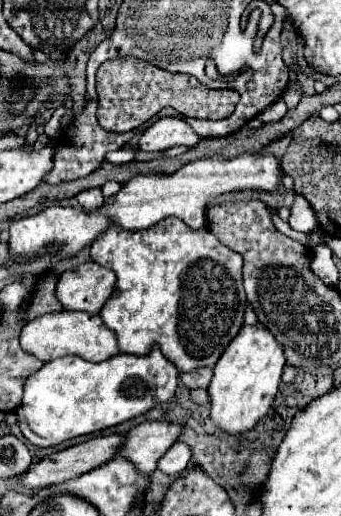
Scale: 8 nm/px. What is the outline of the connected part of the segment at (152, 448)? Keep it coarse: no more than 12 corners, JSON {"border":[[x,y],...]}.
{"border":[[146,421],[126,435],[120,455],[152,473],[184,425]]}

